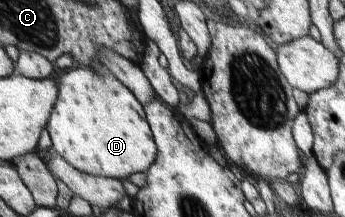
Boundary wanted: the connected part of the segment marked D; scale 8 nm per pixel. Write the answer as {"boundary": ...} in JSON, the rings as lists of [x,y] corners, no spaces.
{"boundary":[[[80,67],[79,69],[66,69],[63,71],[64,74],[59,77],[55,76],[60,83],[60,90],[58,90],[58,99],[56,106],[54,106],[53,113],[50,116],[49,122],[47,123],[46,129],[52,140],[52,152],[60,157],[63,157],[69,164],[72,164],[78,171],[85,174],[90,174],[91,176],[98,176],[101,178],[110,179],[127,179],[132,173],[145,172],[150,166],[156,162],[158,148],[156,144],[156,139],[153,137],[152,128],[149,126],[148,116],[146,115],[144,105],[140,100],[121,82],[121,80],[116,79],[113,74],[96,72],[92,68]]]}

